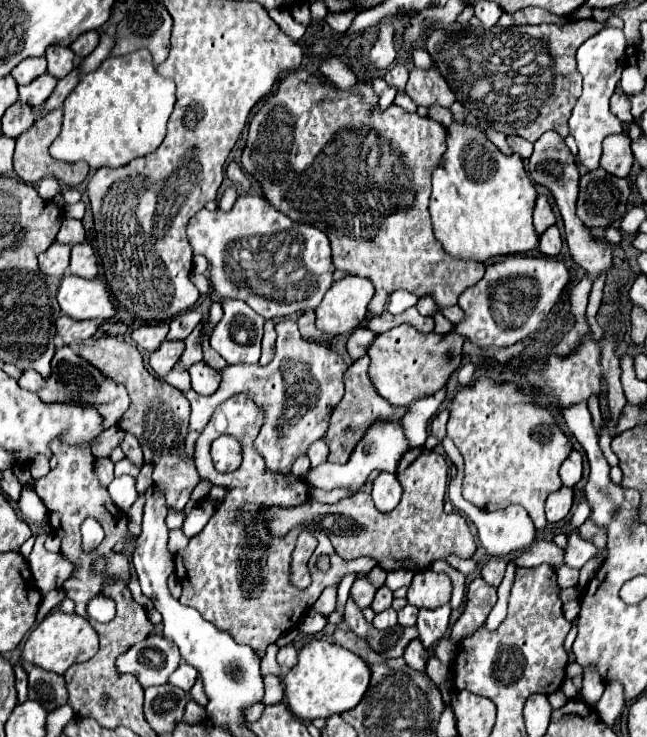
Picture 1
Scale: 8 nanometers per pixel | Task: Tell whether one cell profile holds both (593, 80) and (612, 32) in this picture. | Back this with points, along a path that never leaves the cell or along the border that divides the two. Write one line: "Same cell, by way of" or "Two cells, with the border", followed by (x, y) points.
Same cell, by way of (598, 49)

